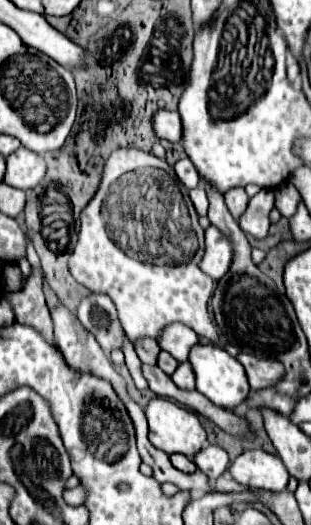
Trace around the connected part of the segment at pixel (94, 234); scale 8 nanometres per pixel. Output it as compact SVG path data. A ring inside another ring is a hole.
M117 149L105 161L97 193L81 211L81 229L69 257L69 273L75 277L77 283L87 287L91 293L105 293L111 297L111 301L117 307L119 321L131 341L137 341L141 335L149 335L155 339L163 331L163 327L173 321L185 323L199 337L217 341L217 327L213 325L207 309L213 283L197 267L203 255L203 247L197 247L197 251L193 251L193 255L185 259L185 263L157 267L151 263L129 259L123 251L117 251L117 245L109 239L105 231L105 221L101 219L101 203L105 199L105 191L123 173L143 167L143 153L137 151L139 149Z

